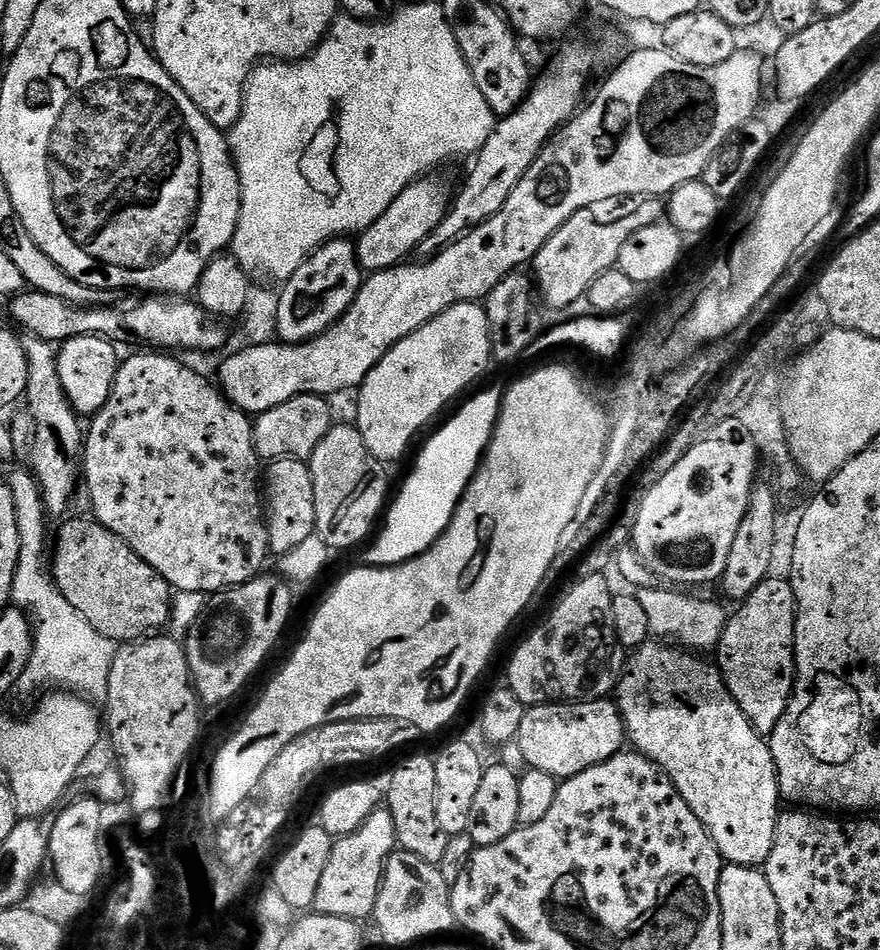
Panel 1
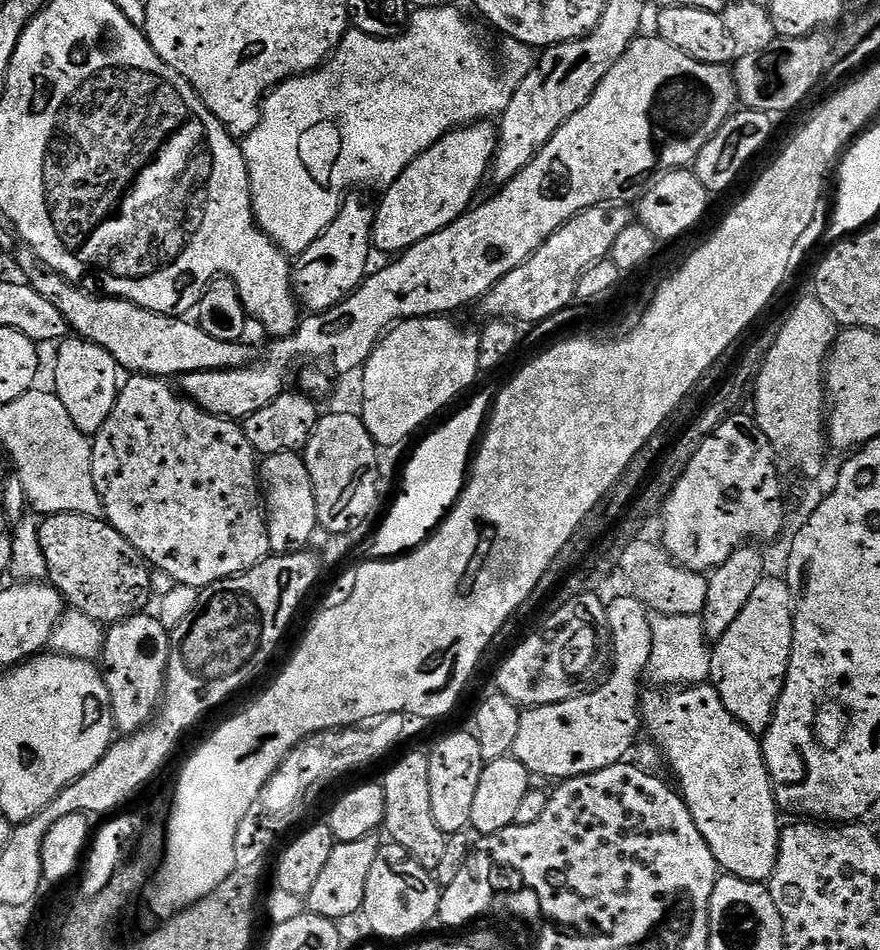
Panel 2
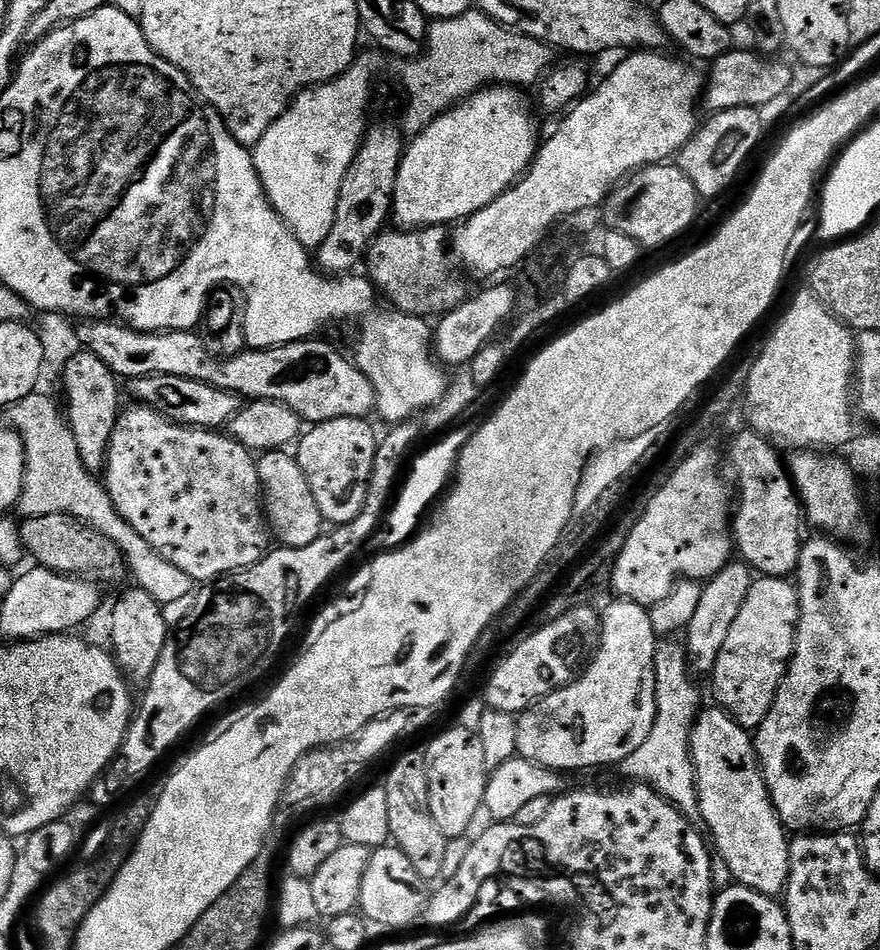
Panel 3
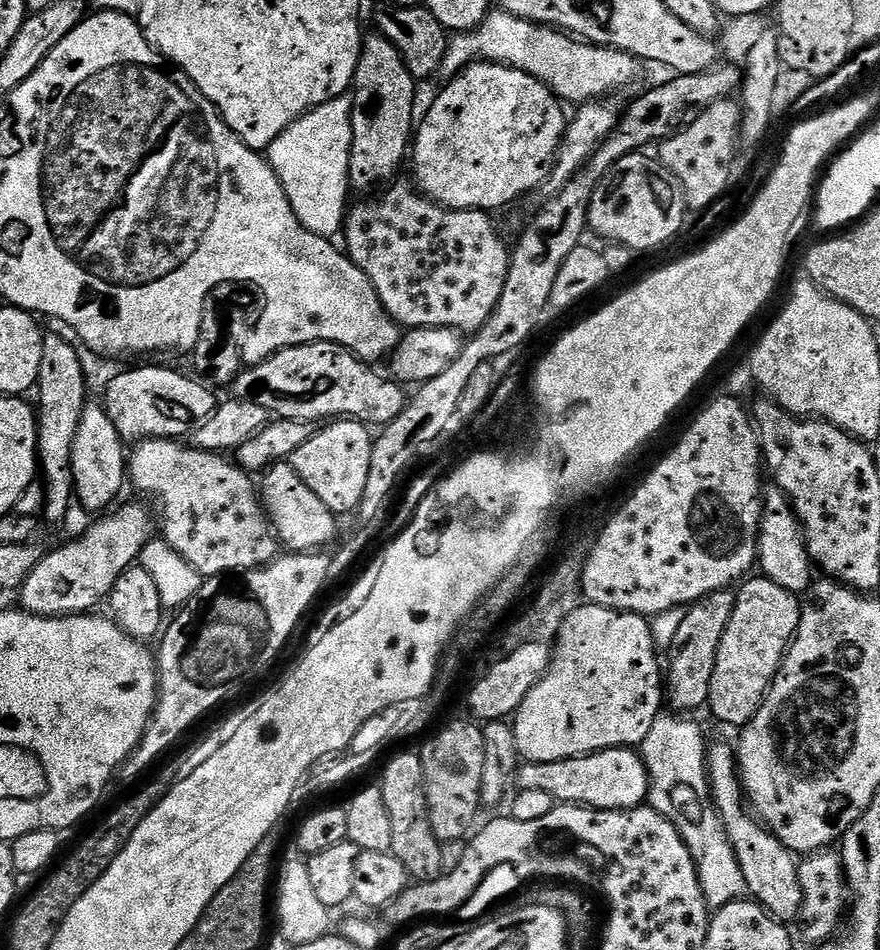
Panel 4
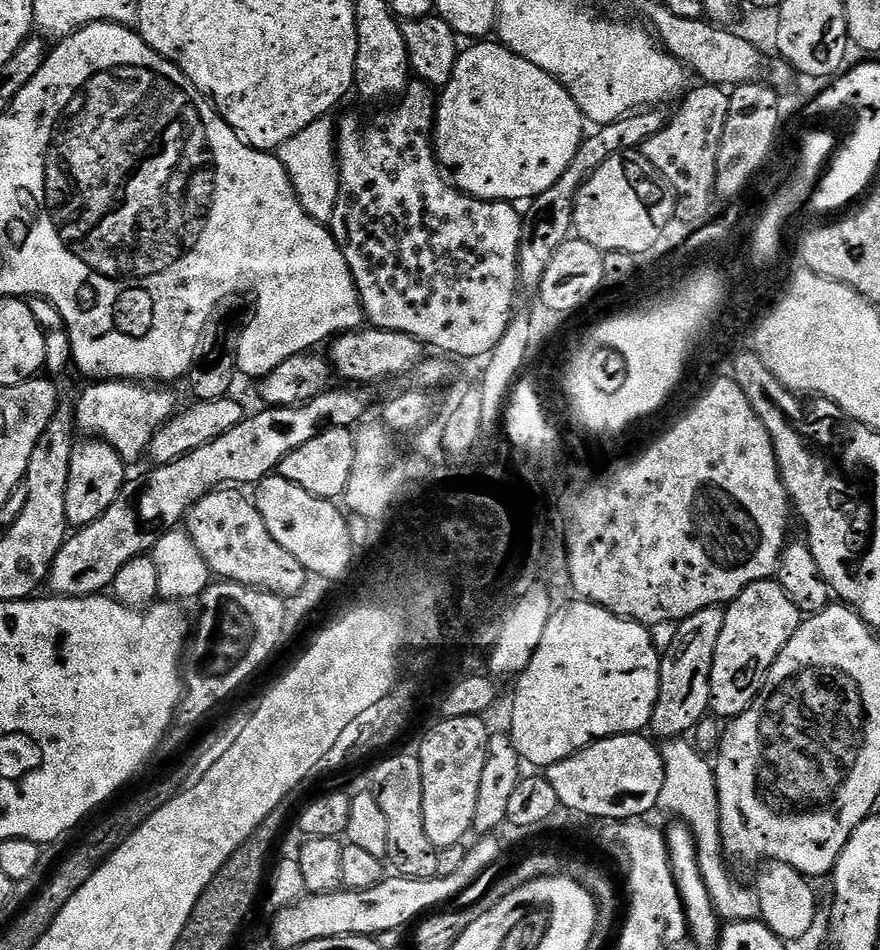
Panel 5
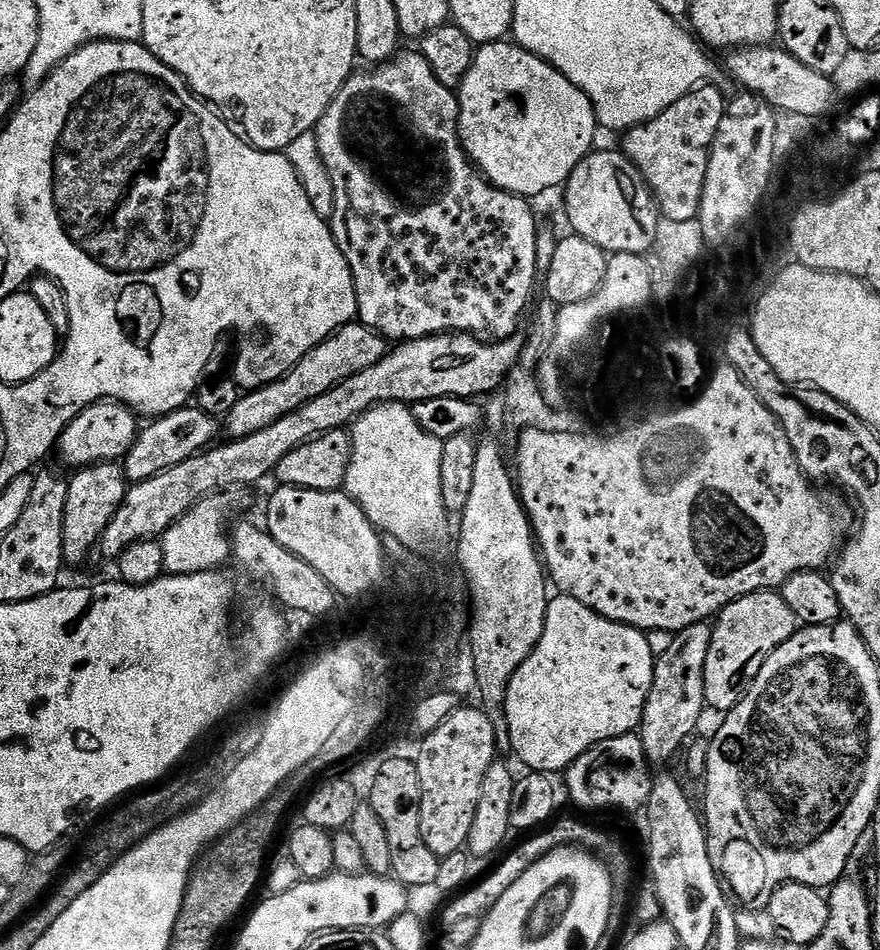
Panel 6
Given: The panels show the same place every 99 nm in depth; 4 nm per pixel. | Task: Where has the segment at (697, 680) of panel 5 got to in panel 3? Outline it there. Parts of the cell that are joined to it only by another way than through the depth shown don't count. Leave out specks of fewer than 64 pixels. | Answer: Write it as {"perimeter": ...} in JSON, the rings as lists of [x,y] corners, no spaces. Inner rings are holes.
{"perimeter":[[[730,562],[717,576],[703,585],[698,610],[694,613],[694,618],[690,618],[690,626],[682,636],[682,643],[688,653],[688,667],[693,673],[711,674],[714,670],[718,654],[730,634],[730,626],[734,626],[734,618],[738,618],[738,610],[742,610],[742,602],[746,602],[746,594],[750,594],[753,579],[753,569],[747,564]]]}

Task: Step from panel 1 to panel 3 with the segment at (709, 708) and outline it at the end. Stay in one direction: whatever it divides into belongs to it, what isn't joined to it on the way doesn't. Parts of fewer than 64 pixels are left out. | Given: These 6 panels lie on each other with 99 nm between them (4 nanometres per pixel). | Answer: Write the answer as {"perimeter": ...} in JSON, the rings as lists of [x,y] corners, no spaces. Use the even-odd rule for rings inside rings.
{"perimeter":[[[712,706],[709,712],[708,709],[701,711],[692,726],[692,761],[696,767],[696,789],[700,799],[699,819],[704,819],[703,827],[712,831],[711,843],[714,848],[716,843],[715,851],[732,871],[733,881],[763,896],[779,897],[788,885],[790,874],[790,836],[776,814],[776,807],[772,805],[772,796],[768,793],[760,762],[756,758],[753,737],[723,708]]]}

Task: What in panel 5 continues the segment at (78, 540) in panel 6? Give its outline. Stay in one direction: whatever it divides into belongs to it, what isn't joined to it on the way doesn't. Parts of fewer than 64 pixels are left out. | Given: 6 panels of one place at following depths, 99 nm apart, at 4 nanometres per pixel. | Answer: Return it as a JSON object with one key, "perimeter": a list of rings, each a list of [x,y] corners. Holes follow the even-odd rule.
{"perimeter":[[[84,438],[73,447],[70,458],[70,478],[66,486],[66,518],[73,529],[94,522],[110,510],[126,483],[126,465],[114,446],[105,440]]]}

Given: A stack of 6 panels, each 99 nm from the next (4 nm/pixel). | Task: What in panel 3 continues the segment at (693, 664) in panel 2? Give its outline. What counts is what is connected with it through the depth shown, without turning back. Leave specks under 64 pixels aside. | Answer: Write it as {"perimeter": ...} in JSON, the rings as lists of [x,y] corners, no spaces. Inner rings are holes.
{"perimeter":[[[664,638],[657,643],[654,654],[654,686],[656,687],[656,717],[654,730],[650,730],[650,738],[624,759],[622,771],[636,782],[648,784],[662,798],[666,798],[683,816],[695,817],[700,810],[700,799],[696,789],[696,767],[692,761],[692,726],[702,711],[700,692],[696,689],[694,673],[688,667],[688,653],[683,643],[672,638]]]}

